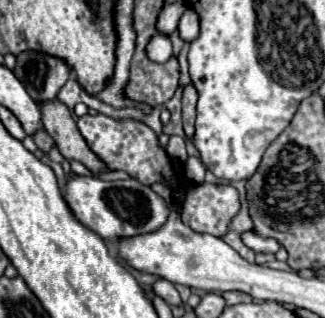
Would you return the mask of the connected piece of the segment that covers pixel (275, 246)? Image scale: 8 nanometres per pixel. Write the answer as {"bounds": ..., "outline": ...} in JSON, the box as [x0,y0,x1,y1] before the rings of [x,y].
{"bounds":[242,231,280,253],"outline":[[[246,231],[242,235],[242,239],[244,239],[244,245],[250,247],[254,253],[276,253],[280,249],[280,243],[276,239],[272,239],[272,237],[258,237],[252,231]]]}

